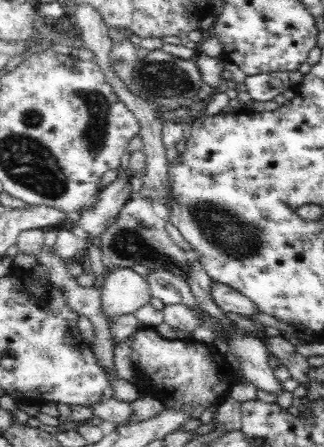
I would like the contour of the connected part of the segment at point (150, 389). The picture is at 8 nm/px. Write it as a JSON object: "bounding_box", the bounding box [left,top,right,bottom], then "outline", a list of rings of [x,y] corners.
{"bounding_box":[131,327,235,419],"outline":[[[151,327],[139,328],[133,338],[131,360],[137,374],[135,385],[140,396],[151,394],[165,401],[164,410],[187,408],[193,419],[200,419],[203,411],[223,402],[222,398],[235,383],[226,357],[212,345],[195,339],[166,339]]]}

